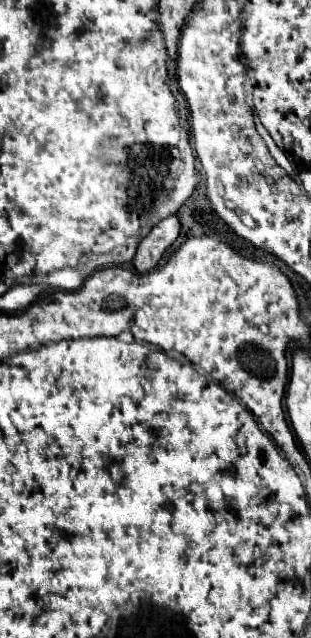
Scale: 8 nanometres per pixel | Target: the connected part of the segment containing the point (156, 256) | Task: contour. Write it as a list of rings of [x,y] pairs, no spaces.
[[[170,215],[162,219],[140,243],[136,257],[134,257],[134,267],[138,273],[146,273],[158,265],[162,259],[164,251],[178,239],[180,235],[180,219],[178,215]]]

